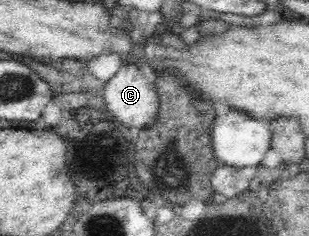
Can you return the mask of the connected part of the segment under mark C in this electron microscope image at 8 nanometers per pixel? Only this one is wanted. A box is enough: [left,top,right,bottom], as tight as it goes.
[103,61,158,127]

